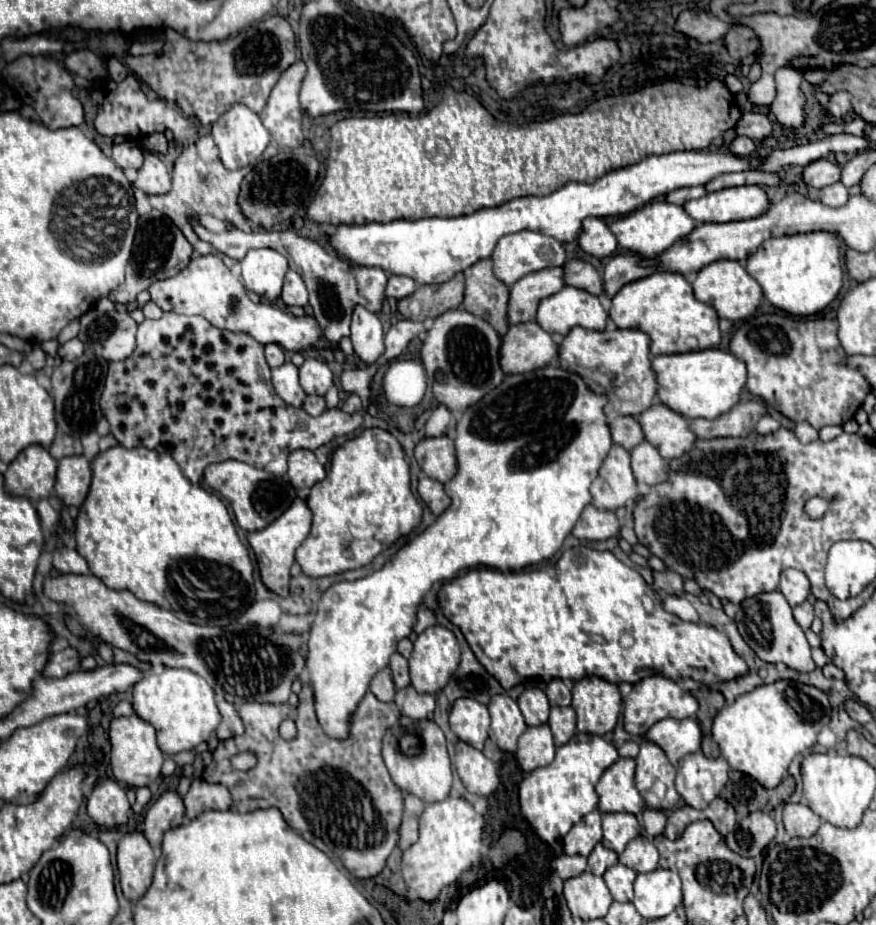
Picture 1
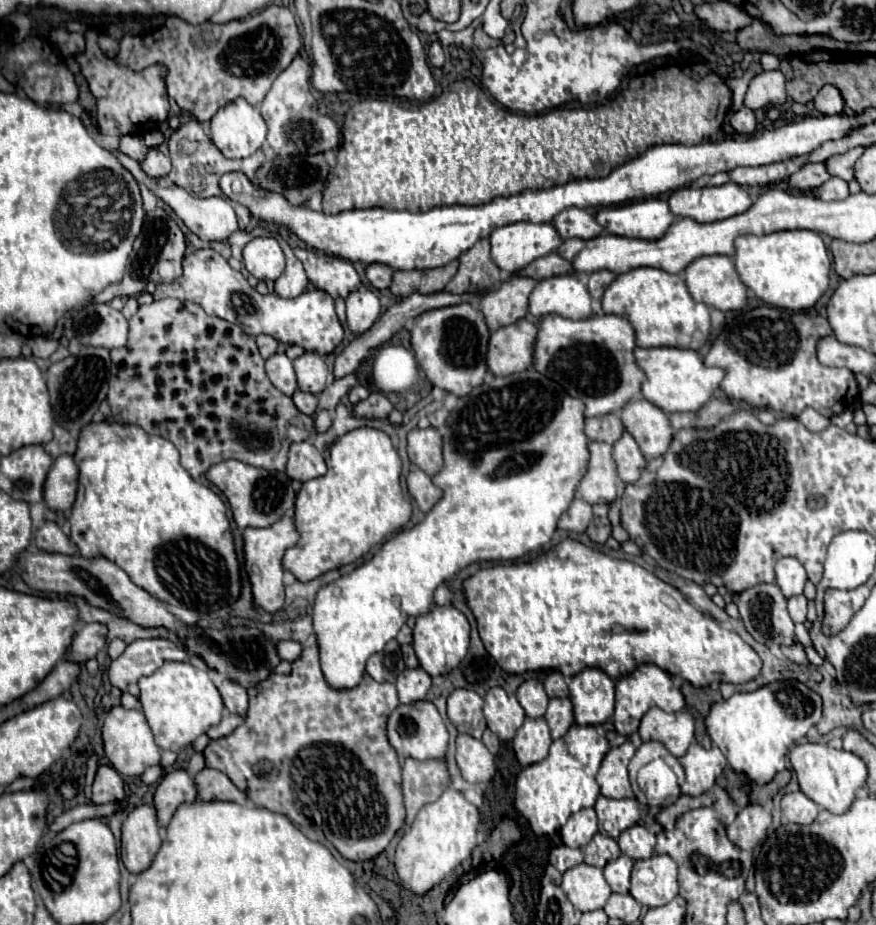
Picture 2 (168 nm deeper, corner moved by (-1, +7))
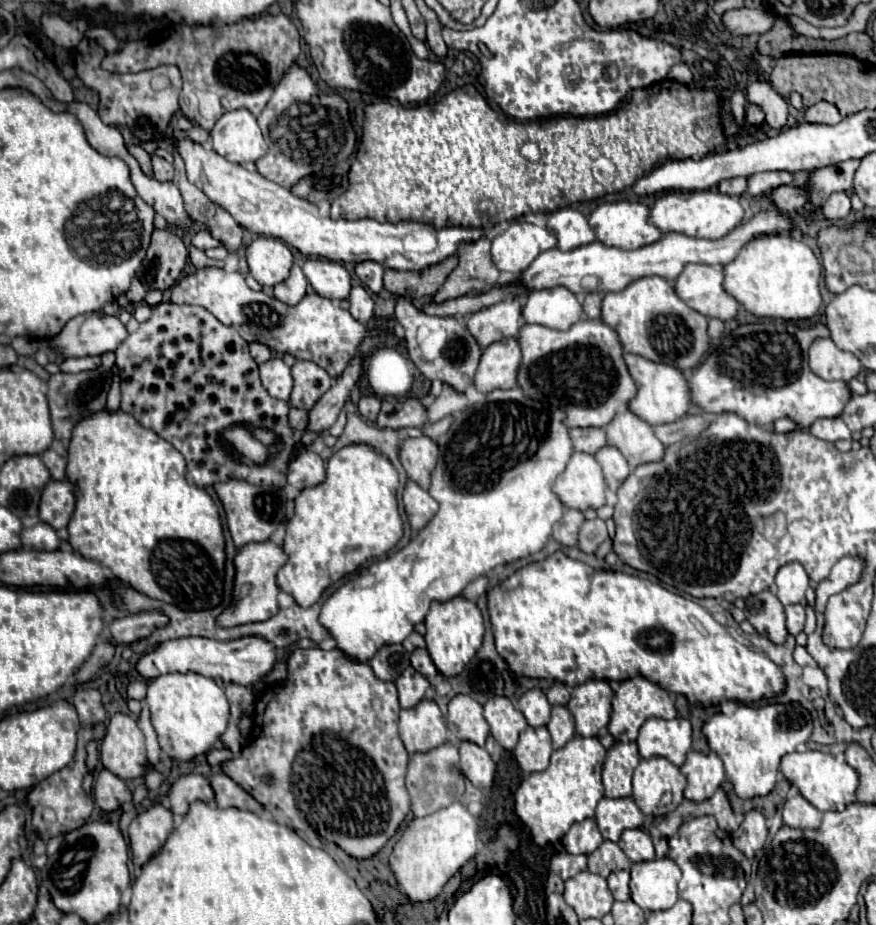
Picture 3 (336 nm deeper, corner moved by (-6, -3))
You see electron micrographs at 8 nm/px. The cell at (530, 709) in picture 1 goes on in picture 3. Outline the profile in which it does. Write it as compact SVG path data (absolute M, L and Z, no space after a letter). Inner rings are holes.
M538 688L524 692L518 698L518 710L526 716L530 726L546 726L550 720L550 702L546 700L546 694Z

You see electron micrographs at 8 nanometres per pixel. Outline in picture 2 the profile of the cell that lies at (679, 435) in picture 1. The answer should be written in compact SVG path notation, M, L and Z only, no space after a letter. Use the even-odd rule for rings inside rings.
M635 398L621 410L621 420L645 456L657 458L667 452L675 430L667 412L659 406L645 398Z

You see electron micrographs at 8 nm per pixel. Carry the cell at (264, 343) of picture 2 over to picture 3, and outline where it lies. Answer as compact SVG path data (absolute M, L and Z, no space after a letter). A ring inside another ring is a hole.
M252 342L252 344L250 344L250 356L254 356L254 360L256 360L258 364L262 364L262 362L266 362L266 360L272 358L270 348L266 348L264 344L258 344L258 342Z

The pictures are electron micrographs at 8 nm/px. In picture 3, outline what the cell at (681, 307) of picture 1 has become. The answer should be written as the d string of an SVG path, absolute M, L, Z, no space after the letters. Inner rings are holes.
M644 276L630 282L620 292L608 292L602 300L600 318L618 332L626 352L644 356L652 362L670 364L682 372L696 368L708 350L708 318L682 302L670 282L660 276Z

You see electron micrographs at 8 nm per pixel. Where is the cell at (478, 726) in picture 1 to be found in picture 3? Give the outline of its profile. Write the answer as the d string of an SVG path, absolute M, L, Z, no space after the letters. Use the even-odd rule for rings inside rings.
M458 694L448 702L446 722L456 738L474 742L478 746L484 746L490 732L490 726L482 716L482 706L464 694Z

